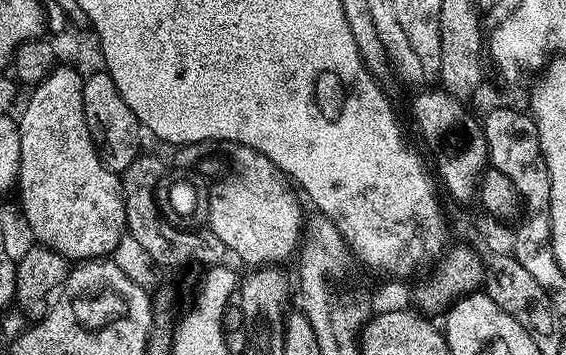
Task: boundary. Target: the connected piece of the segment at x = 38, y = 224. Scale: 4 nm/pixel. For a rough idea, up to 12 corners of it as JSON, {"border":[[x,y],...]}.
{"border":[[55,65],[23,116],[18,206],[69,261],[110,256],[123,185],[84,77]]}

